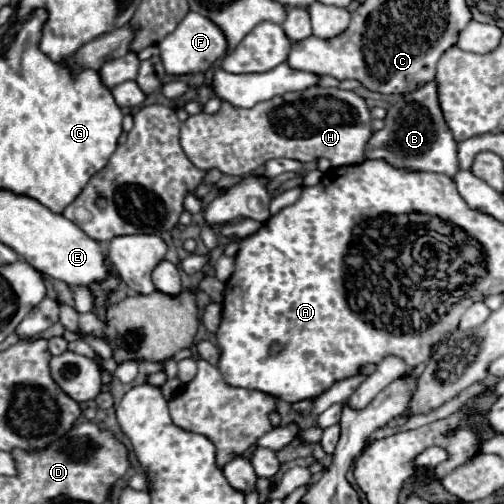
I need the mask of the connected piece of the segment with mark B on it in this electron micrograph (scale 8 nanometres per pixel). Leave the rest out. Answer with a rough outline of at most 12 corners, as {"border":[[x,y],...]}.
{"border":[[437,82],[387,110],[367,158],[397,168],[459,170]]}

